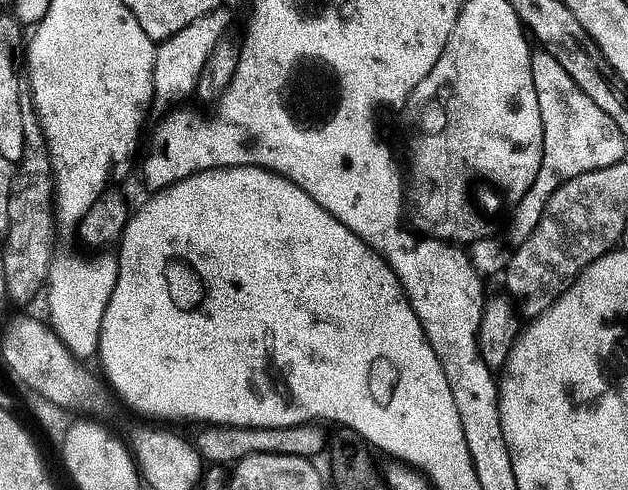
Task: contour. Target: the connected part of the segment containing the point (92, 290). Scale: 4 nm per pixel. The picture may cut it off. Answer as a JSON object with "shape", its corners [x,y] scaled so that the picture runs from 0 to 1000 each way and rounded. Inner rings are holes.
{"shape":[[[158,516],[146,537],[129,529],[100,529],[83,535],[81,567],[72,588],[75,635],[81,641],[78,665],[97,698],[131,737],[150,735],[158,720],[161,655],[167,655],[167,631],[186,590],[189,533],[182,518]]]}

